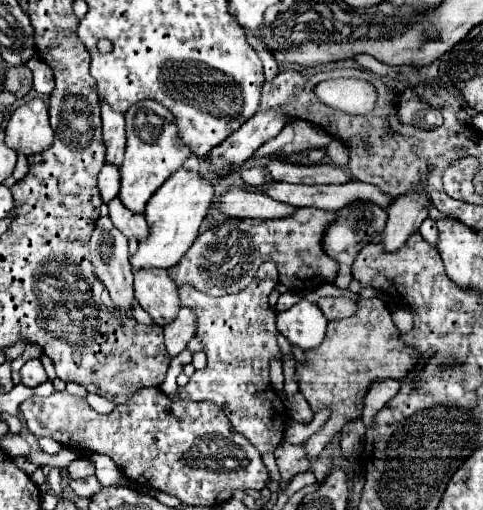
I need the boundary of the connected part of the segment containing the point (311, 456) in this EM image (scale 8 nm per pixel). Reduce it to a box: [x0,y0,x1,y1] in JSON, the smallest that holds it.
[295,298,417,472]

